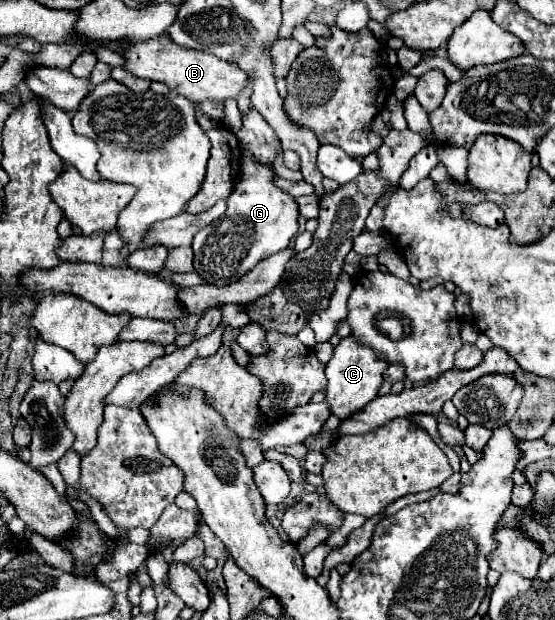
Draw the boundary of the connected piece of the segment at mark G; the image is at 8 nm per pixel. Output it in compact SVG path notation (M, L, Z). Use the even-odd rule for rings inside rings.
M242 149L240 177L228 197L228 209L214 223L196 233L194 271L212 285L228 285L236 277L242 277L258 261L286 249L298 233L298 203L292 195L274 185L276 173L270 163L258 161L248 149Z

